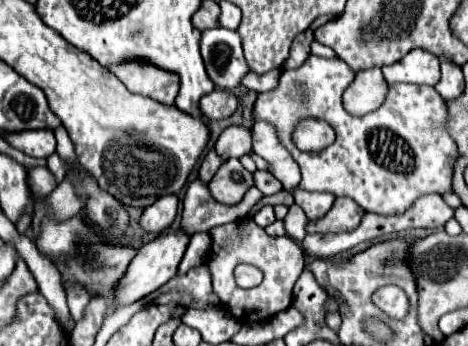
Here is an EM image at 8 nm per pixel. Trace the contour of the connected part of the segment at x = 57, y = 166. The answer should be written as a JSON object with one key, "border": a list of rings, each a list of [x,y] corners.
{"border":[[[53,153],[49,159],[47,159],[47,167],[57,175],[57,181],[61,179],[61,177],[65,177],[65,173],[67,173],[67,163],[57,155],[57,153]]]}

